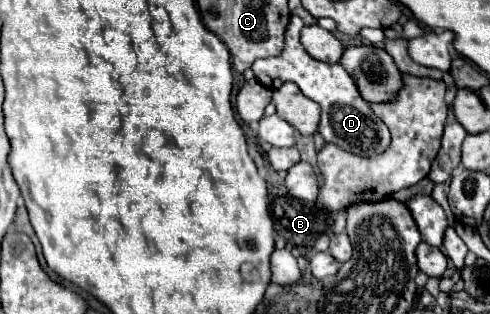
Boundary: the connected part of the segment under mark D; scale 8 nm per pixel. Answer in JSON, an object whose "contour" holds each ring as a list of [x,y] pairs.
{"contour":[[[298,16],[290,18],[282,54],[272,56],[272,58],[262,58],[252,64],[256,80],[262,82],[264,86],[268,86],[270,90],[276,90],[282,82],[294,82],[306,98],[318,102],[322,108],[318,132],[324,136],[326,142],[332,142],[358,156],[374,156],[374,154],[384,152],[390,144],[390,132],[388,132],[386,124],[372,114],[370,104],[364,102],[364,98],[356,90],[354,80],[340,64],[318,62],[304,52],[304,48],[300,44],[302,26],[304,24]]]}

